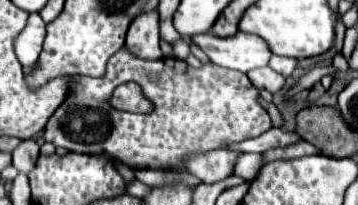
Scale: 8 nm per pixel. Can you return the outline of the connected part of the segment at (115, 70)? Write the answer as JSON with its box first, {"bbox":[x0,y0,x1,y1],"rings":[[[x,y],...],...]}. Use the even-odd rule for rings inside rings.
{"bbox":[43,45,271,169],"rings":[[[123,45],[111,59],[109,59],[109,73],[105,77],[89,77],[89,75],[69,75],[69,93],[65,97],[65,101],[59,105],[59,109],[51,115],[51,119],[47,121],[47,127],[43,131],[43,137],[45,141],[53,143],[55,147],[65,147],[67,151],[75,151],[75,153],[107,153],[123,163],[127,163],[129,167],[137,169],[137,167],[153,167],[153,169],[179,169],[183,165],[183,159],[185,159],[185,153],[191,153],[191,151],[209,151],[209,149],[217,149],[225,143],[233,143],[233,141],[245,141],[245,139],[251,139],[251,137],[257,137],[261,133],[265,133],[267,129],[271,129],[271,119],[269,119],[269,113],[261,107],[259,103],[259,89],[249,81],[249,77],[245,73],[239,73],[239,71],[229,71],[225,67],[219,67],[211,61],[203,63],[199,69],[193,69],[191,65],[187,65],[185,61],[177,59],[177,57],[161,57],[161,59],[155,59],[155,61],[149,61],[149,59],[141,59],[137,57],[135,53],[129,51],[127,45]],[[127,81],[137,81],[143,89],[145,89],[145,95],[155,101],[155,111],[149,113],[149,115],[139,115],[139,113],[127,113],[127,111],[119,111],[111,105],[111,95],[115,91],[117,85],[121,83],[127,83]]]}

